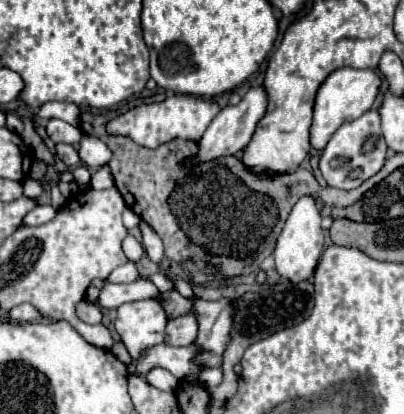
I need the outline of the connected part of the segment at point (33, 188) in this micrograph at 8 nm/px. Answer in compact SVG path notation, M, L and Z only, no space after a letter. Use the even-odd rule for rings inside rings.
M28 178L28 180L24 182L24 196L26 196L26 198L32 198L32 200L34 200L34 198L38 198L38 196L42 194L42 190L44 190L44 188L42 188L42 184L40 184L38 180Z

